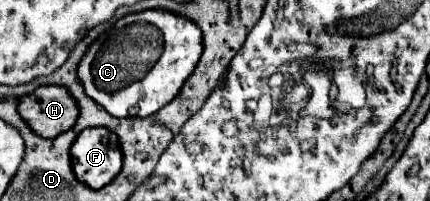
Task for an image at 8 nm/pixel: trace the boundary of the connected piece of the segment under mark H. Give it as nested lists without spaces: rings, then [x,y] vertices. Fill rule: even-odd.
[[[39,86],[19,100],[19,114],[33,132],[55,138],[77,122],[79,106],[65,86]]]

